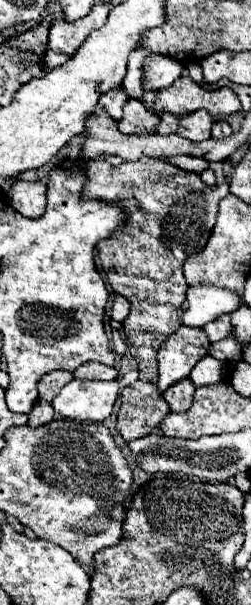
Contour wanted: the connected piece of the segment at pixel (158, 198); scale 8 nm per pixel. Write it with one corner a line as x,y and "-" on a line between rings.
140,157
138,161
124,161
118,167
112,167
108,161
100,161
100,159
88,161
88,185
84,189
84,199
122,201
126,215
128,215
126,225
118,233
114,233
114,237
98,243
100,263
108,275
112,289
116,293
124,295
132,303
130,315
124,319
122,329
126,335
128,351
138,361
140,379
138,379
138,383
124,387
122,395
120,395
120,411
118,411
118,419
116,419
116,429
126,443
148,435
168,415
166,403
162,401
162,395
156,389
156,381
158,381
156,351
182,325
180,323
180,317
182,317
180,305
186,299
186,281
182,275
182,261
190,253
196,253
198,249
202,249
202,245
206,245
206,241
212,233
212,227
216,223
218,203
226,195
228,195
228,185
216,185
212,189
200,179
200,175
182,171
174,165
168,165
162,159

